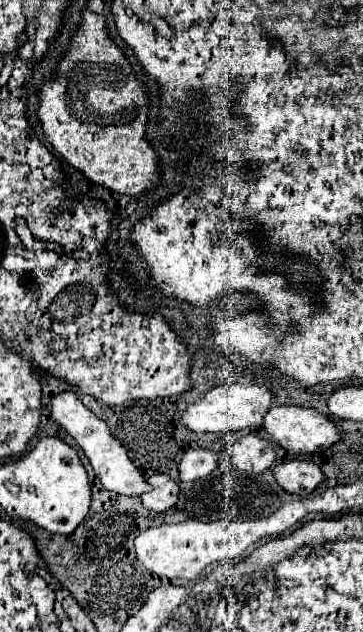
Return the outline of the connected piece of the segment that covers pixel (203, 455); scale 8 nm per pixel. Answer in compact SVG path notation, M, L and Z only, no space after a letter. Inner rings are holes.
M194 449L194 451L188 451L184 455L184 459L180 461L178 465L178 473L180 473L180 479L182 481L194 481L194 479L200 479L200 477L206 477L212 473L212 469L218 465L218 455L208 451L208 449Z

